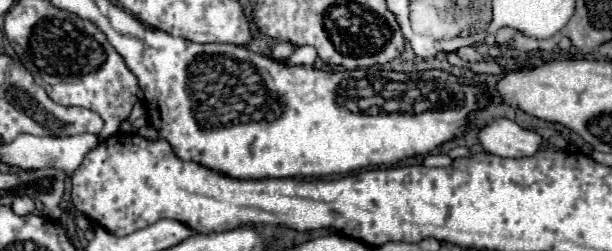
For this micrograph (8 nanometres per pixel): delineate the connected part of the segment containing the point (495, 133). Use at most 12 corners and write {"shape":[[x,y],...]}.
{"shape":[[494,120],[478,134],[486,152],[534,156],[542,136],[512,120]]}

